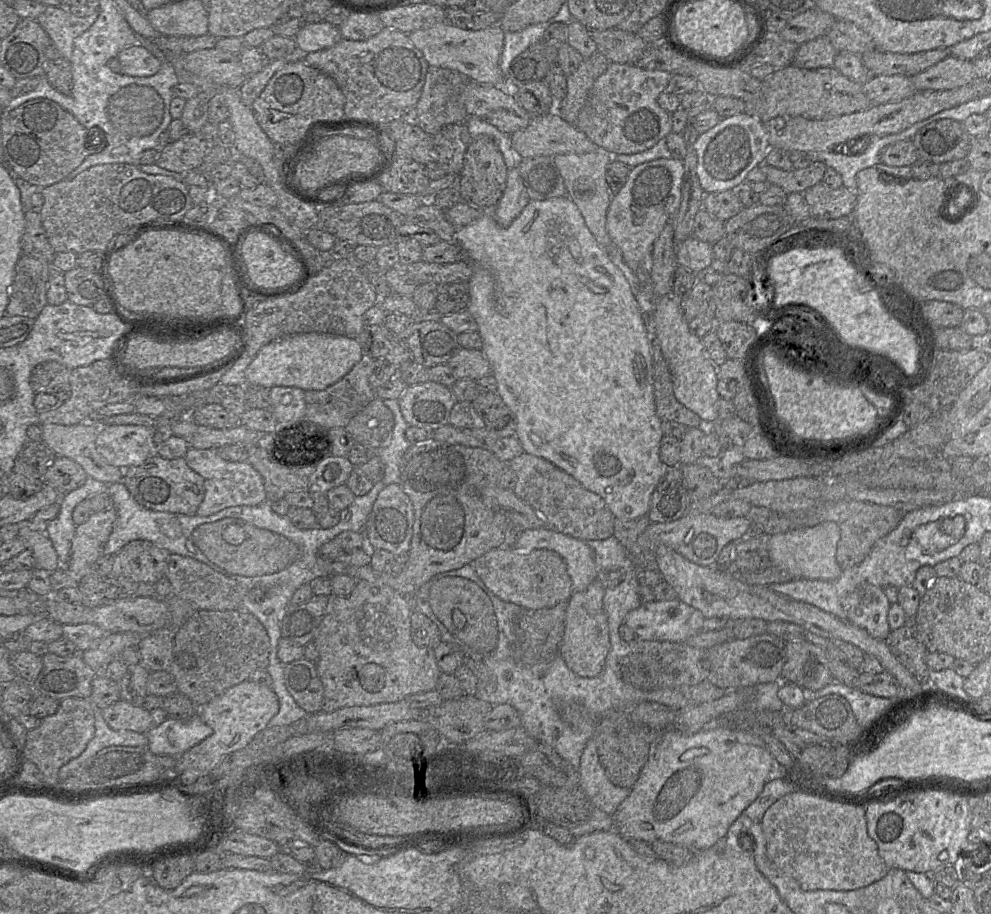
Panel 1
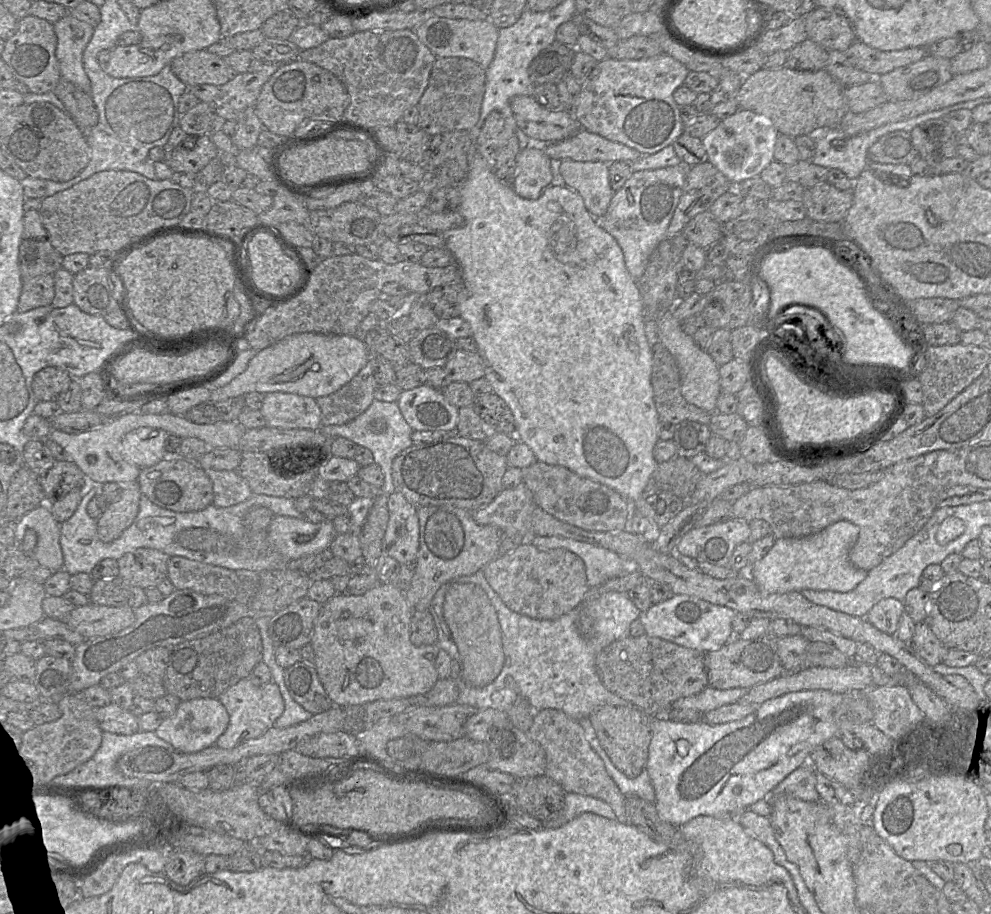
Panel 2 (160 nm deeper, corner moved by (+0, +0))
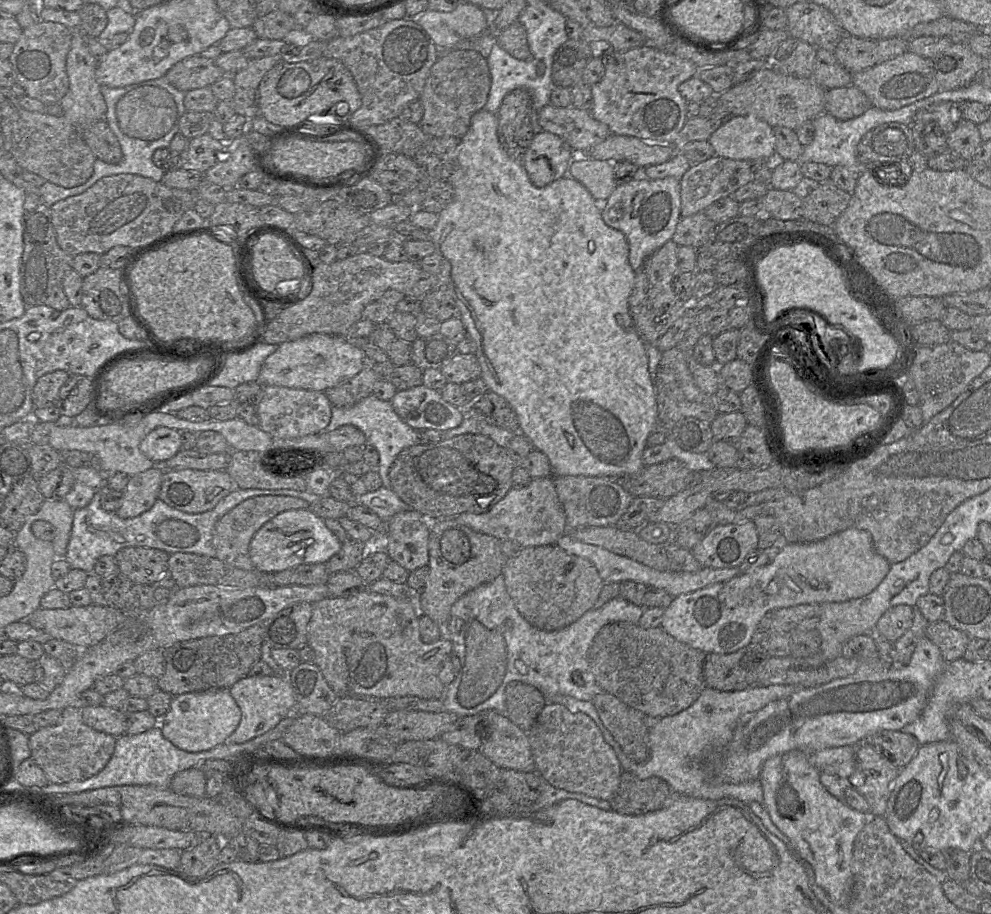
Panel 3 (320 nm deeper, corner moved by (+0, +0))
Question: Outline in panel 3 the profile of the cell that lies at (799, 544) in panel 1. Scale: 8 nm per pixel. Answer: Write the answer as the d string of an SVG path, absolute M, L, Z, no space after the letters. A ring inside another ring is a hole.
M848 528L818 541L788 543L764 566L751 572L740 573L725 582L674 597L665 608L660 627L676 640L706 654L733 653L751 643L758 623L767 612L802 604L820 605L824 602L844 602L861 598L881 583L890 566L889 561L874 550L872 535L866 530Z

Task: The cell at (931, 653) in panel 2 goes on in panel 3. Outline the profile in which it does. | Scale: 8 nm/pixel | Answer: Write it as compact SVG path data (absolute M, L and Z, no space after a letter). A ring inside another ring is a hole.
M943 619L929 623L925 637L940 649L946 663L963 658L971 640Z

